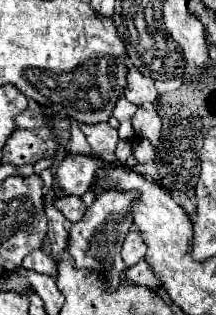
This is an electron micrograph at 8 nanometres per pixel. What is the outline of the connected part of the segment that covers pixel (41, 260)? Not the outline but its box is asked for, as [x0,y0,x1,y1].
[23,249,57,277]

